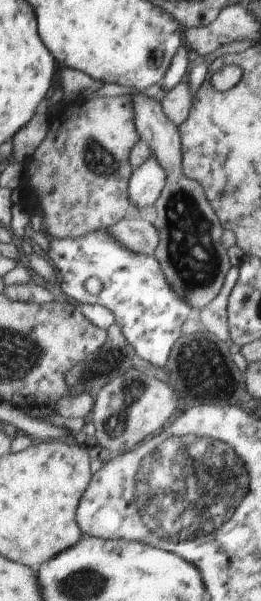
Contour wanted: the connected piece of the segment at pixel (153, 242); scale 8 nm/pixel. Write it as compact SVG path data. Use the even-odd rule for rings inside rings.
M135 213L116 223L113 230L130 250L148 256L156 252L161 241L160 231L154 223L141 219Z

